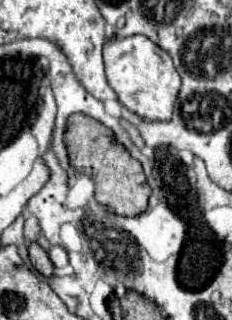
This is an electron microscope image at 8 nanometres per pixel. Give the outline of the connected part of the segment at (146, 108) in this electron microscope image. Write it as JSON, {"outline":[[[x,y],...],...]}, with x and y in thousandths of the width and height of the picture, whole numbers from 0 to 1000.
{"outline":[[[621,109],[543,122],[483,116],[448,141],[448,197],[466,259],[552,347],[578,347],[638,378],[733,378],[776,284],[776,234],[759,228],[750,197],[716,159],[698,159]]]}

